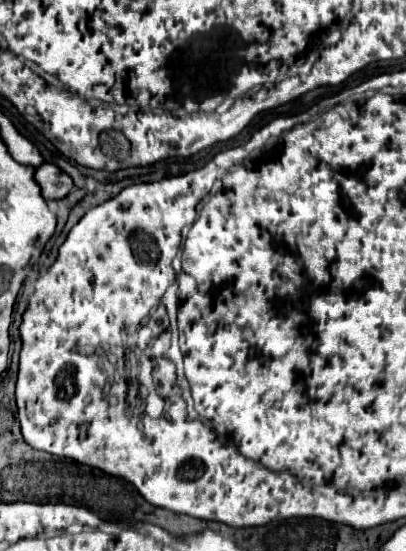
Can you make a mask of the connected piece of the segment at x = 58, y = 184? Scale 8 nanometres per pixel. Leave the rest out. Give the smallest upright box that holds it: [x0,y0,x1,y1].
[34,162,74,200]

